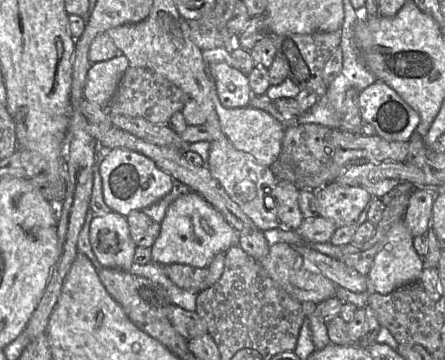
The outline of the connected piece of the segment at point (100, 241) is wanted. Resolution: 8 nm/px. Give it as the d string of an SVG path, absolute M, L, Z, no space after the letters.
M116 212L94 217L90 227L90 242L103 267L129 272L137 245L131 238L126 217Z

